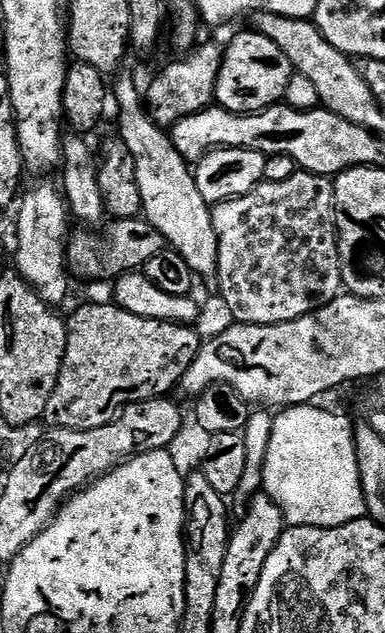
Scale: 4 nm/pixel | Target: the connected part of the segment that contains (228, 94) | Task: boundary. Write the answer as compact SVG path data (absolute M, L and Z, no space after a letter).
M247 31L238 33L228 48L226 44L216 78L215 103L231 112L261 112L263 108L281 103L284 90L294 74L290 58L278 50L274 41L258 31Z

